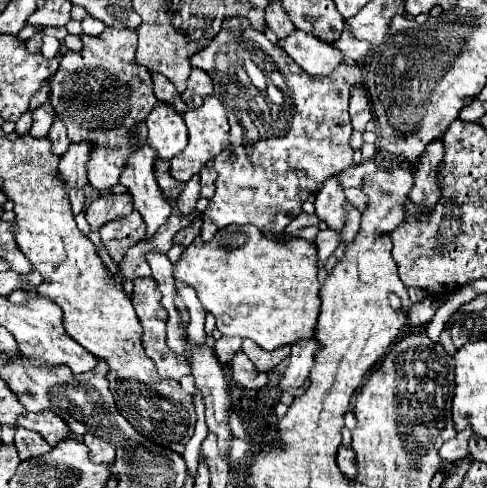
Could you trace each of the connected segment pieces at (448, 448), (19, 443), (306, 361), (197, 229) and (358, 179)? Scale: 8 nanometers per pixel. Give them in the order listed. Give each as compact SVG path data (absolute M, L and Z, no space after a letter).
M467 427L465 431L457 433L455 439L445 441L443 447L439 449L439 455L441 455L443 459L449 459L449 461L457 461L457 459L467 457L467 441L469 441L469 437L471 437L471 431L469 431L469 427Z
M15 427L15 447L19 451L21 461L51 451L51 445L41 435L37 435L35 431L27 431L23 427Z
M301 339L301 343L295 343L289 355L289 365L281 379L281 389L289 387L301 387L307 379L311 367L313 367L313 355L317 353L317 339Z
M195 219L195 221L193 221L189 227L181 229L181 231L175 235L173 243L175 243L175 245L183 245L183 247L189 247L189 245L193 243L193 239L195 239L199 233L201 233L201 219Z
M367 161L367 163L361 163L361 165L351 167L349 171L343 171L339 175L339 181L341 181L343 187L361 187L363 177L365 175L371 175L373 171L377 171L377 163L375 161Z

